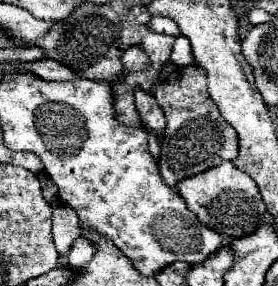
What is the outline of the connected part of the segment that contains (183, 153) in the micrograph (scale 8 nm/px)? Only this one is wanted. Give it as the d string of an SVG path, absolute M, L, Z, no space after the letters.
M188 65L188 67L178 67L176 73L172 73L172 77L166 77L162 83L156 85L154 89L154 97L158 101L158 105L164 111L166 117L166 129L164 135L160 139L160 161L158 161L158 171L162 181L174 189L178 185L178 181L198 175L210 167L220 165L222 161L234 161L238 157L238 137L236 131L232 129L232 125L228 125L228 121L224 117L220 117L218 113L218 105L212 101L212 97L208 95L208 85L206 85L206 69L200 65Z

